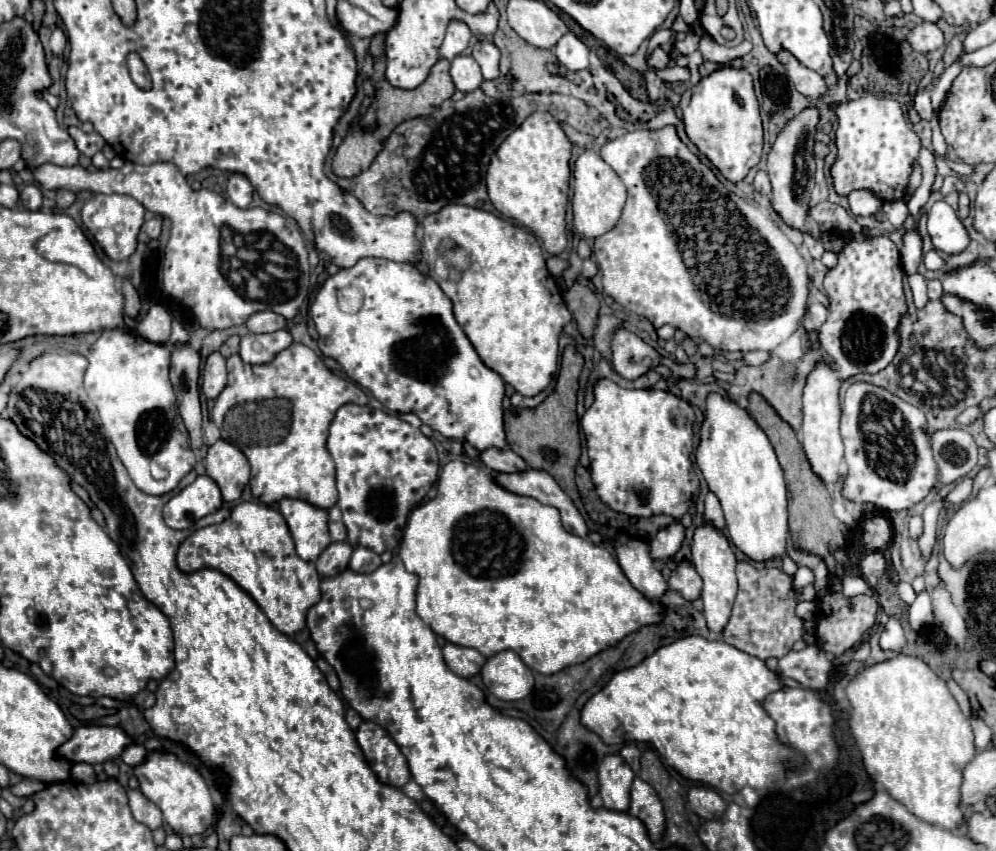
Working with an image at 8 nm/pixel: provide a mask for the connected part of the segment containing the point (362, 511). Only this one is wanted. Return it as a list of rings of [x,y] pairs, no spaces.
[[[345,404],[331,422],[327,450],[337,464],[337,506],[347,528],[347,542],[353,548],[365,546],[377,554],[395,550],[409,514],[438,479],[440,463],[433,442],[399,416],[371,406]]]

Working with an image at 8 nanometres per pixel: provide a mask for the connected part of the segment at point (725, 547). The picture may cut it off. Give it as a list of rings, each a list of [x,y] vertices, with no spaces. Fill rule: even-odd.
[[[701,522],[695,528],[693,534],[693,544],[691,544],[691,552],[693,552],[693,564],[703,580],[703,590],[701,590],[701,600],[705,604],[705,618],[707,618],[707,626],[713,632],[721,632],[729,620],[731,608],[733,608],[733,600],[737,594],[737,578],[735,578],[735,564],[737,558],[731,550],[729,540],[725,538],[725,534],[715,528],[711,522]]]

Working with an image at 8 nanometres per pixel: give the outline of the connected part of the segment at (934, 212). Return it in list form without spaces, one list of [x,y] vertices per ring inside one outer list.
[[[935,202],[927,212],[927,232],[935,250],[945,254],[959,254],[969,246],[967,230],[963,228],[957,212],[947,202]]]

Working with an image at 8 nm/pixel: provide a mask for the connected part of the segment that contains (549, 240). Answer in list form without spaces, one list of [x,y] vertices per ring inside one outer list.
[[[545,112],[531,114],[525,118],[505,142],[495,150],[489,162],[487,170],[487,194],[493,206],[503,214],[503,218],[517,222],[535,236],[541,238],[542,246],[549,254],[559,256],[565,246],[567,246],[567,236],[565,236],[565,206],[567,206],[567,192],[569,192],[569,158],[571,158],[571,142],[561,130],[559,122]]]

